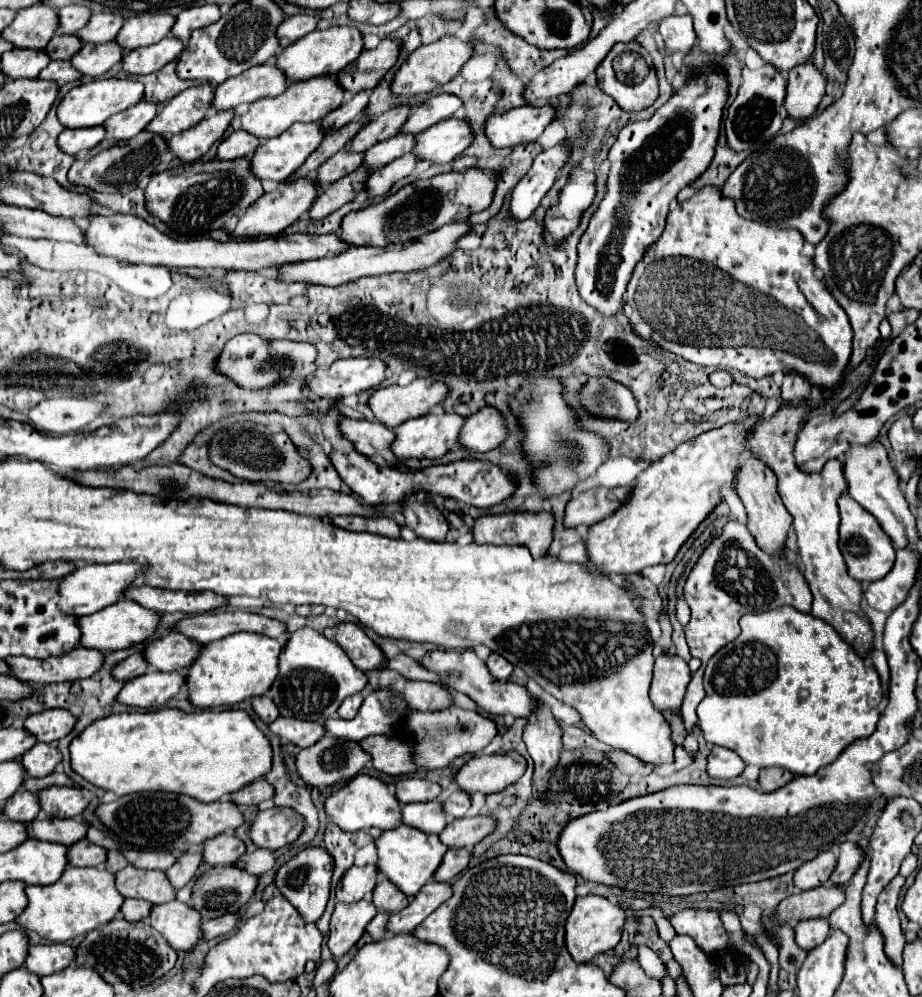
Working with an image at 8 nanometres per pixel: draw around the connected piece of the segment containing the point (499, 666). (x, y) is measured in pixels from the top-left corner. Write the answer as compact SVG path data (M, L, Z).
M491 652L491 656L487 658L487 666L497 680L507 680L513 672L513 666L503 656L499 656L497 652Z

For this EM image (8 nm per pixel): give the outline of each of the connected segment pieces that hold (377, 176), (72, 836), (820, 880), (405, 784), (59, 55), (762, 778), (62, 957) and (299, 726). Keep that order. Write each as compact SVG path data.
M409 152L407 156L401 156L401 158L393 160L391 164L379 168L379 172L375 170L375 172L367 178L365 192L367 192L371 198L385 196L397 180L401 180L401 178L405 178L405 176L411 174L411 170L415 168L417 162L419 162L419 160L415 158L415 154Z
M33 820L31 824L27 824L27 834L29 838L35 840L45 840L45 842L59 842L63 846L67 844L75 844L77 840L85 838L89 824L85 824L83 820Z
M821 852L815 860L809 860L807 864L795 870L793 874L795 888L803 892L803 890L811 890L825 884L831 872L835 870L835 864L837 864L837 856L833 856L831 852Z
M411 776L411 778L403 778L395 784L395 796L401 804L409 804L409 802L429 802L433 800L439 792L441 792L441 786L427 780L427 778L417 778L417 776Z
M55 34L49 40L49 44L47 44L45 50L47 50L47 56L51 60L71 60L73 54L79 52L81 44L83 42L75 34L73 36L69 36L69 34Z
M763 768L759 772L759 786L763 792L773 792L793 780L793 774L787 772L785 768Z
M43 944L43 946L29 946L27 958L23 962L23 968L37 976L55 974L63 968L67 968L75 960L75 950L67 944Z
M277 718L273 724L269 724L269 730L277 734L281 740L291 742L299 748L307 748L315 744L323 734L323 726L317 722L303 722L295 718Z

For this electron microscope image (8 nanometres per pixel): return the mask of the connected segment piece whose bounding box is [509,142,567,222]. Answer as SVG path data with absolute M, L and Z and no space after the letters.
M559 142L557 146L547 148L541 154L537 154L531 170L513 188L511 204L509 204L509 220L511 222L527 220L537 210L537 206L541 204L541 198L553 186L557 172L563 168L565 160L567 160L567 144L565 142Z

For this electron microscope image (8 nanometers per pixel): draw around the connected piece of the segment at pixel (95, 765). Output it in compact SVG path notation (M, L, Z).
M163 708L157 712L121 712L121 714L111 714L105 718L95 720L93 724L89 724L79 736L75 736L69 744L69 752L71 752L71 768L75 774L83 776L87 782L91 782L97 788L103 790L111 790L117 796L125 796L125 794L133 794L133 792L173 792L173 794L185 794L191 796L199 802L215 802L225 798L231 792L237 792L239 788L251 784L253 780L265 776L271 770L271 744L265 738L265 734L253 724L253 720L249 718L249 714L245 710L221 710L221 712L213 712L213 710L199 710L199 712L181 712L175 708Z

